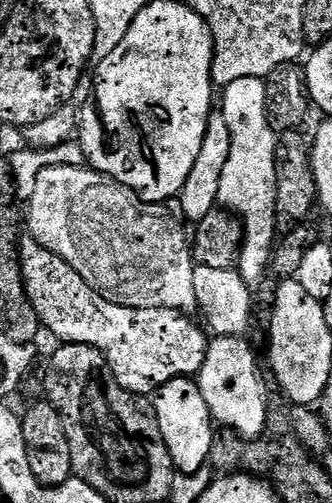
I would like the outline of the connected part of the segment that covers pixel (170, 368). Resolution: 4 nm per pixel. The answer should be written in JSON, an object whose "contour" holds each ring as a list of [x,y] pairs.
{"contour":[[[30,235],[22,238],[19,258],[27,294],[35,302],[42,328],[60,337],[60,342],[101,350],[111,366],[113,380],[130,393],[154,394],[173,379],[194,378],[205,363],[208,334],[199,330],[188,314],[178,309],[134,309],[113,303],[85,283],[65,259],[39,245]]]}

